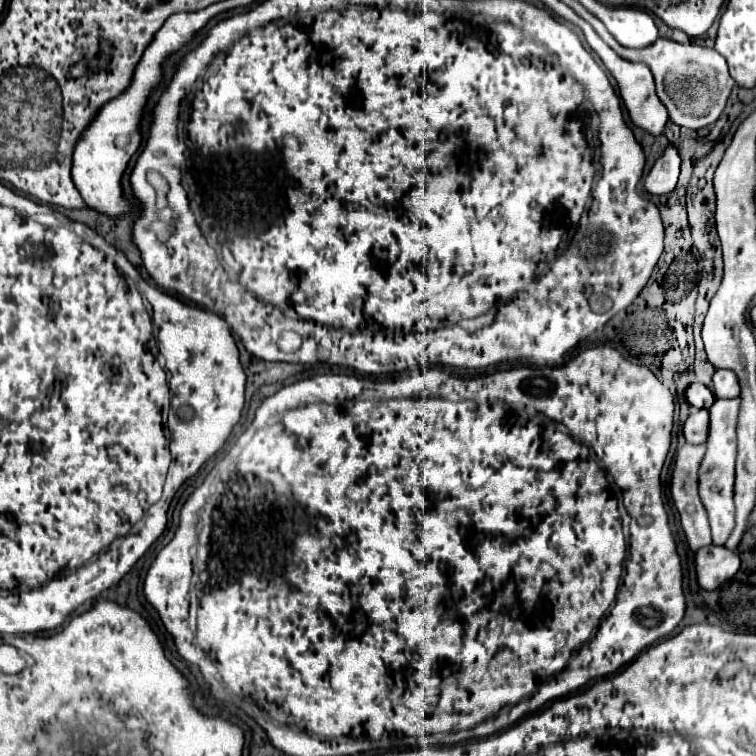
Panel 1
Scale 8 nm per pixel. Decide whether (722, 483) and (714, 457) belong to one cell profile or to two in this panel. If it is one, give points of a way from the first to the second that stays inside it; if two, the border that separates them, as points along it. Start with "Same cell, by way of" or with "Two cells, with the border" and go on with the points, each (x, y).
Same cell, by way of (724, 469)

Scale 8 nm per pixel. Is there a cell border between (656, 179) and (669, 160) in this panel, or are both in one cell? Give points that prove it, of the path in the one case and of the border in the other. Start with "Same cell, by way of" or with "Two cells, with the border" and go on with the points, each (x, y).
Same cell, by way of (671, 176)

